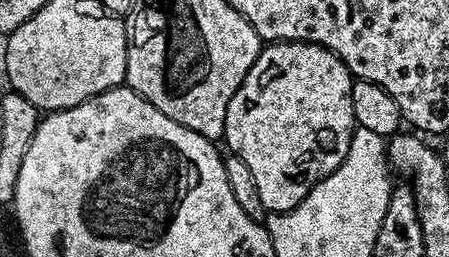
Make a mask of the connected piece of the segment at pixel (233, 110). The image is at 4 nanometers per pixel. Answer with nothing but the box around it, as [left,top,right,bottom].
[223,43,355,212]

